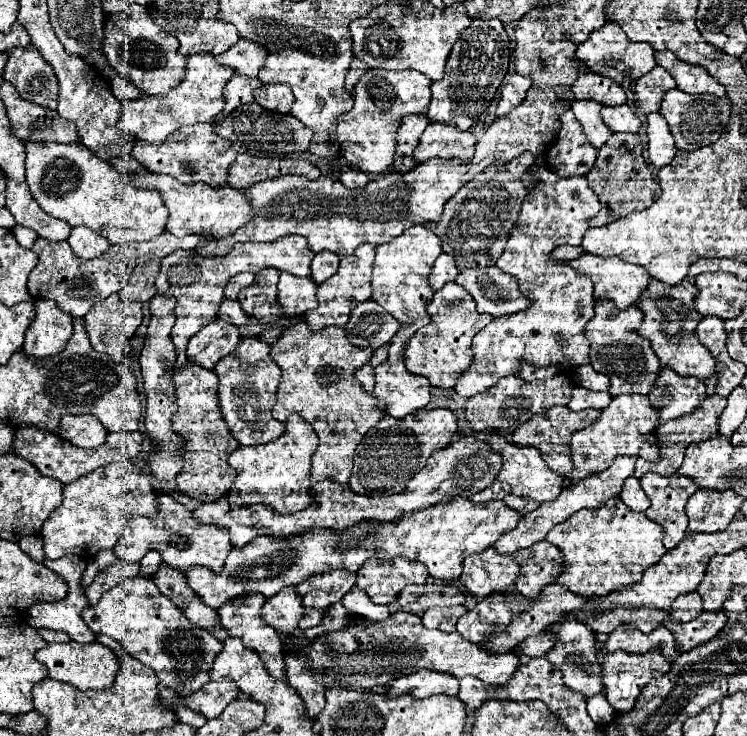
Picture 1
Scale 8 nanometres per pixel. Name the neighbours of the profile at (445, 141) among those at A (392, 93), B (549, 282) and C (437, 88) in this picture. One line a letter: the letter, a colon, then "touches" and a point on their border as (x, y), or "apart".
A: touches (418, 143)
B: apart
C: touches (450, 124)

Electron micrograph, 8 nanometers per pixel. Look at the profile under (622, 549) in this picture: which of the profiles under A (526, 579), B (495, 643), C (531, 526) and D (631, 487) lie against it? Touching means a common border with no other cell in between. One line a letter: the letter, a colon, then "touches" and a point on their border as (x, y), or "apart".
A: touches (562, 557)
B: touches (571, 591)
C: touches (579, 510)
D: touches (628, 506)

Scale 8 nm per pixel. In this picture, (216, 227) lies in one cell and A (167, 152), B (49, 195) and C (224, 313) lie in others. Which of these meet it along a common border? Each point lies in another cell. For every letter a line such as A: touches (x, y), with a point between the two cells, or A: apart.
A: touches (173, 176)
B: touches (144, 187)
C: apart

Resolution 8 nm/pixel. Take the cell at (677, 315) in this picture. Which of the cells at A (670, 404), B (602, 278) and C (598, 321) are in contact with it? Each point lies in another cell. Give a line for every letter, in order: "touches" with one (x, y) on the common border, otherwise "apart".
A: touches (689, 374)
B: touches (642, 292)
C: touches (646, 337)

